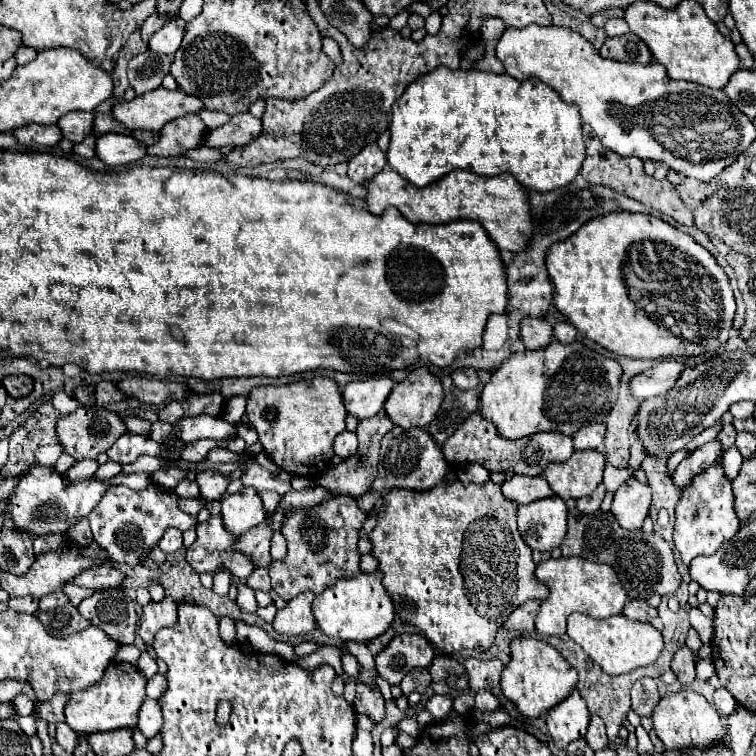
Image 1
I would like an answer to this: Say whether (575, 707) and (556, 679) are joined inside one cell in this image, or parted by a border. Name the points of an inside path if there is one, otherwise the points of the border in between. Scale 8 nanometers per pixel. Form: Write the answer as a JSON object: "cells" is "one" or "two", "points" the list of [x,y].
{"cells":"two","points":[[544,717],[544,715],[550,709],[553,709],[556,705],[558,705],[558,703],[565,701],[572,694],[572,691],[577,690]]}

